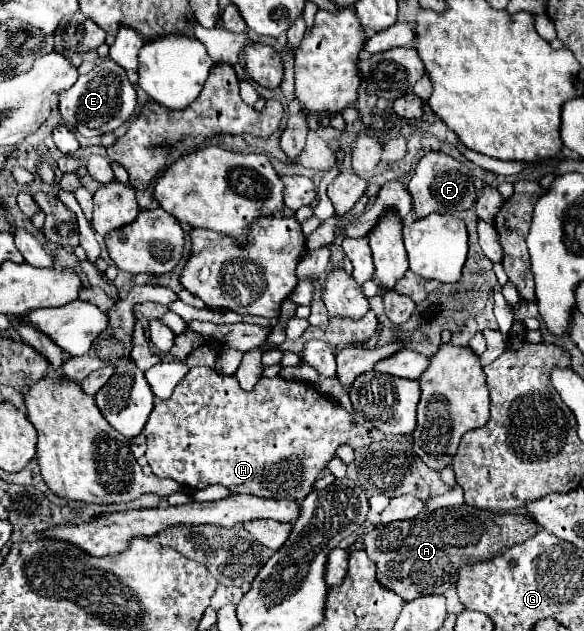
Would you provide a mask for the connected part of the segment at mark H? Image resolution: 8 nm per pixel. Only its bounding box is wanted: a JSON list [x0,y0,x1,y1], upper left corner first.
[144,368,372,502]

